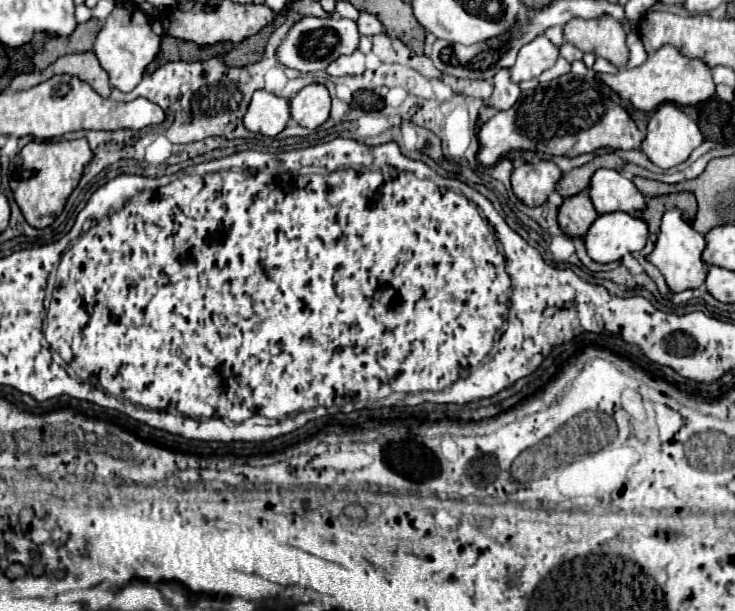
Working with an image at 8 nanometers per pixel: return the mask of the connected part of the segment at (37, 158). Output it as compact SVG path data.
M60 140L60 142L28 142L10 162L10 188L26 222L34 228L50 226L62 212L66 198L78 186L84 166L92 160L88 140Z

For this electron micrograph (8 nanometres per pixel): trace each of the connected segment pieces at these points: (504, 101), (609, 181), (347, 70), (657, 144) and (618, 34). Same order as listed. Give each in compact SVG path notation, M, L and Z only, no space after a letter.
M500 70L494 76L494 94L492 94L492 106L496 110L508 110L514 106L514 102L520 96L518 84L512 84L510 70Z
M600 168L594 172L590 180L590 198L598 214L616 210L632 214L646 208L646 200L632 184L632 180L608 168Z
M360 50L346 54L346 56L338 56L328 68L326 68L328 76L356 76L364 72L364 54Z
M661 104L647 124L646 138L642 142L642 152L658 168L672 168L672 166L682 164L690 156L690 152L694 148L698 148L700 144L702 144L702 134L700 134L700 128L696 121L676 104Z
M612 16L592 20L572 18L564 26L564 38L582 52L602 56L618 68L622 68L628 60L626 32L618 20L612 20Z

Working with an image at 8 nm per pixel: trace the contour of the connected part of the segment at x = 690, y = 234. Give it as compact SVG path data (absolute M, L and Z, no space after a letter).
M678 208L668 210L662 216L662 226L658 232L658 240L654 250L646 256L648 262L652 262L662 276L666 278L666 284L672 292L684 292L690 288L700 288L708 274L708 264L702 262L702 250L706 248L706 240L702 234L698 234L688 222L682 220L682 212Z

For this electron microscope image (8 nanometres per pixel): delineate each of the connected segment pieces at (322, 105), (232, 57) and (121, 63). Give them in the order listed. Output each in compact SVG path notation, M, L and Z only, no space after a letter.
M324 84L304 86L290 102L292 118L304 128L318 128L330 116L330 94Z
M258 32L256 36L250 36L248 40L240 42L234 50L230 50L226 54L226 64L246 66L250 62L256 62L256 60L260 60L264 46L266 46L266 38L262 38L262 32Z
M124 2L122 6L114 8L94 42L94 54L98 56L102 68L108 72L110 84L122 92L130 92L142 80L146 66L154 60L158 50L160 36L152 32L150 16L146 16L140 6L132 2Z

